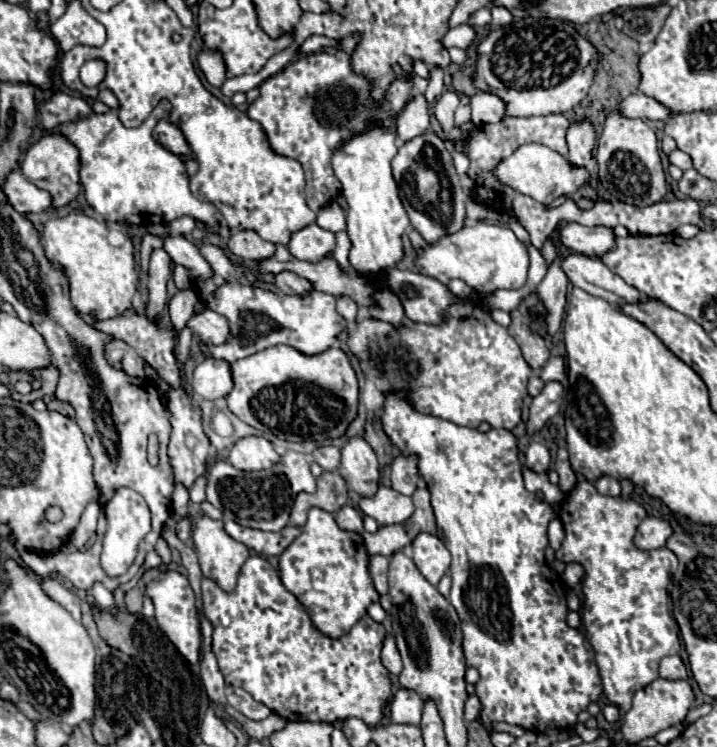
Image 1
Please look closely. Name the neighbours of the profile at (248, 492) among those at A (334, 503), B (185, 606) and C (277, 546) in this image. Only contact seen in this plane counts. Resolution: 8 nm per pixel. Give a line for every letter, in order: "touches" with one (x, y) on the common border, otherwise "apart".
A: touches (300, 493)
B: apart
C: touches (255, 528)

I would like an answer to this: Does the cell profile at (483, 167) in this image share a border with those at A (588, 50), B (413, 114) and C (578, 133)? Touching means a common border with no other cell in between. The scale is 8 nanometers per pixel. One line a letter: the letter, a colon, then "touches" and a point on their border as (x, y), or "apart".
A: touches (534, 115)
B: apart
C: touches (566, 140)

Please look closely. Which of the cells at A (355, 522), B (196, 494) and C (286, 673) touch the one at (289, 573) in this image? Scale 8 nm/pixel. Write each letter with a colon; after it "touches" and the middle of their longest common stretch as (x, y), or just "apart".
A: touches (344, 529)
B: apart
C: touches (309, 613)

